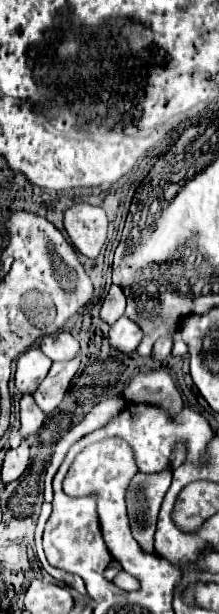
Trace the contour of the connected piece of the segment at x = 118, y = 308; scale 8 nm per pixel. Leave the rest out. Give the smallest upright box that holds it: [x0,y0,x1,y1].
[99,285,125,325]

